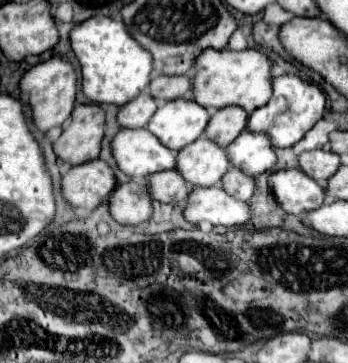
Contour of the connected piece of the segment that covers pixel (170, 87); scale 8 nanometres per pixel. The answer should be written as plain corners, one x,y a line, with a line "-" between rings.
156,76
150,80
148,90
156,98
156,102
182,98
192,90
192,78
190,76

